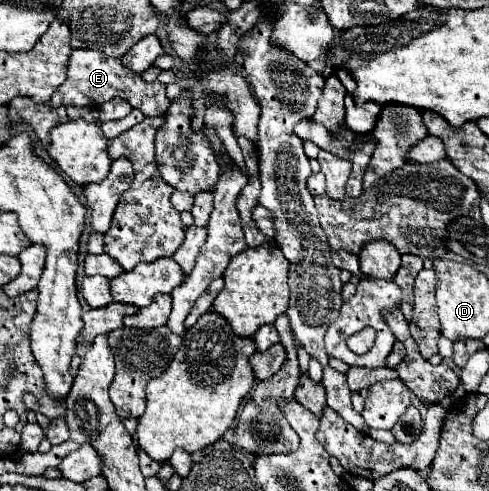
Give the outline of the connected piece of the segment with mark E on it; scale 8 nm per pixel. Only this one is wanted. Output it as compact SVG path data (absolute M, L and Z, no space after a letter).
M72 50L70 62L68 62L68 78L66 82L54 92L50 98L50 106L100 106L112 98L124 98L128 100L136 110L142 110L146 116L164 116L170 100L166 96L166 84L154 80L144 82L144 78L136 72L128 72L128 68L122 64L120 58L108 58L104 52L98 50Z

